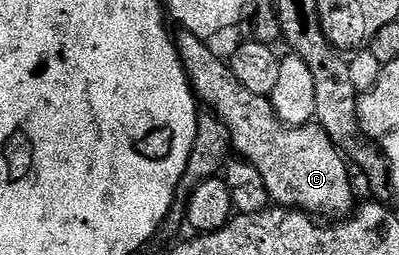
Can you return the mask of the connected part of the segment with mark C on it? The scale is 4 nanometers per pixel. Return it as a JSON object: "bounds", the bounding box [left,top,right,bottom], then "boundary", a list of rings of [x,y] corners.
{"bounds":[174,31,358,219],"boundary":[[[183,31],[175,34],[174,44],[178,59],[184,64],[187,84],[191,85],[192,92],[224,125],[230,134],[230,145],[235,156],[242,161],[249,161],[258,169],[258,175],[266,183],[269,198],[277,206],[285,209],[299,209],[301,213],[319,215],[324,219],[344,219],[357,208],[358,200],[352,194],[352,181],[348,178],[349,162],[345,154],[336,148],[336,144],[326,135],[321,125],[309,123],[306,125],[290,126],[276,118],[276,112],[268,97],[254,95],[254,91],[246,91],[242,83],[234,75],[231,64],[224,61],[211,49],[211,44],[205,43],[202,38],[193,33]]]}

